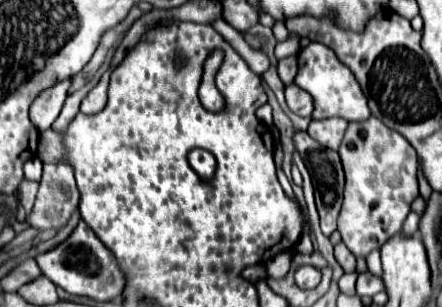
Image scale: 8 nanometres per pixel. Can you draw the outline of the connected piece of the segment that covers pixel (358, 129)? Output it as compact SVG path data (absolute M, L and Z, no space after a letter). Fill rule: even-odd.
M369 117L367 121L351 121L347 125L339 155L345 171L345 189L337 229L353 255L367 257L371 249L381 247L401 231L411 203L419 195L417 153L401 133L389 129L377 117Z

